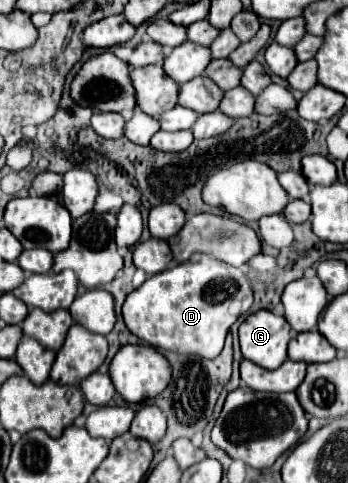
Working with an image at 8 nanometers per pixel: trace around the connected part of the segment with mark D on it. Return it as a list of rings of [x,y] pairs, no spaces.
[[[194,254],[188,262],[168,268],[166,272],[150,276],[140,288],[128,294],[122,316],[128,330],[140,340],[148,342],[158,350],[172,350],[178,354],[194,354],[202,358],[216,358],[222,352],[224,338],[230,326],[252,306],[252,286],[240,268],[228,266],[212,256]]]

